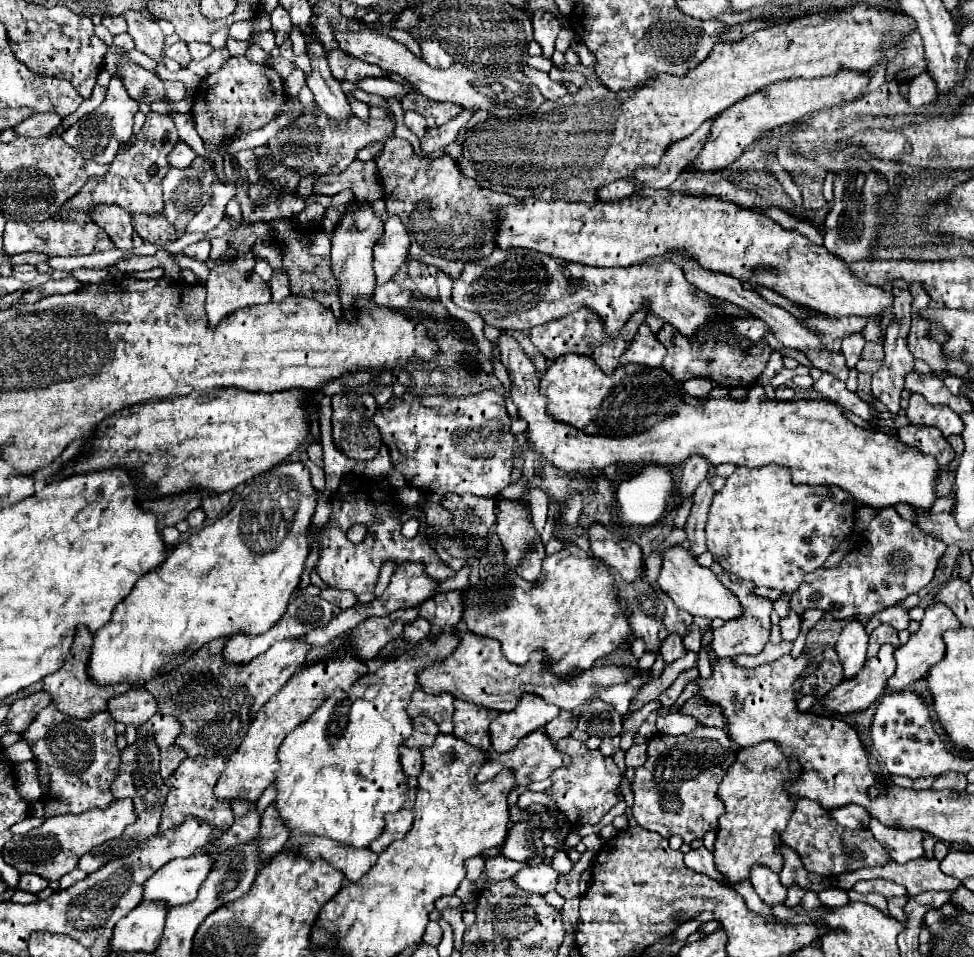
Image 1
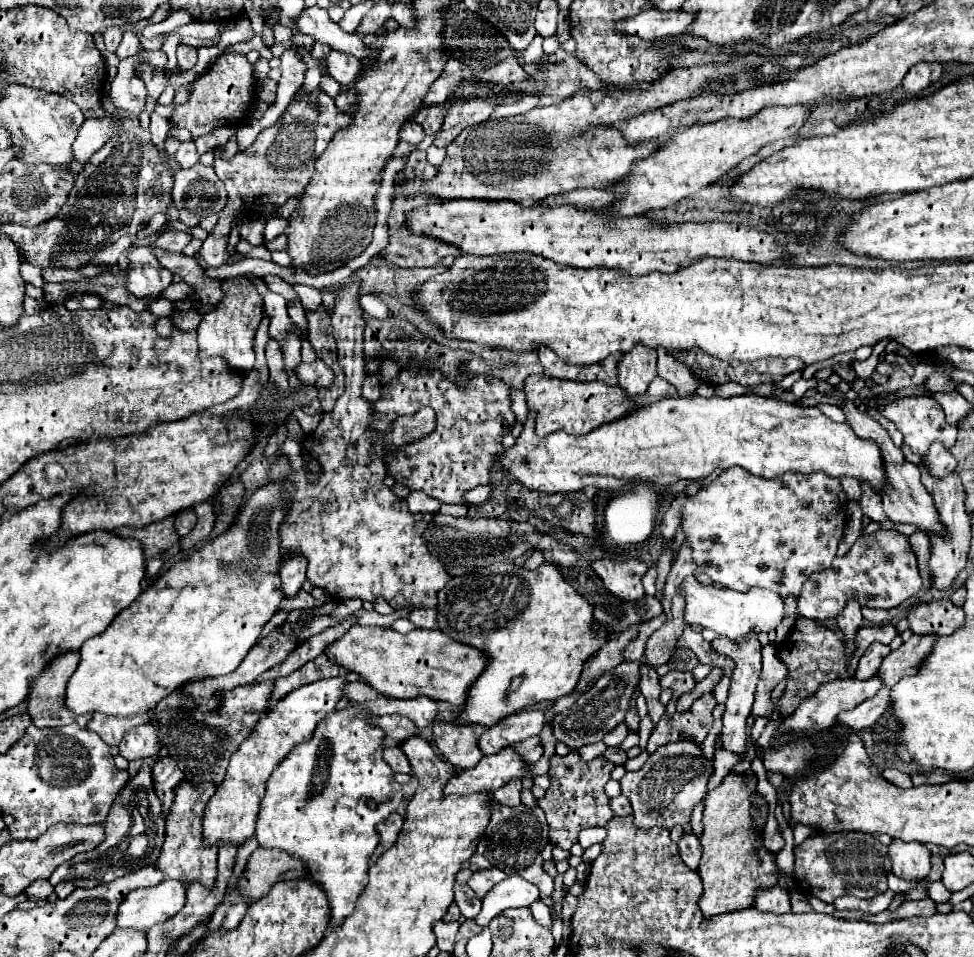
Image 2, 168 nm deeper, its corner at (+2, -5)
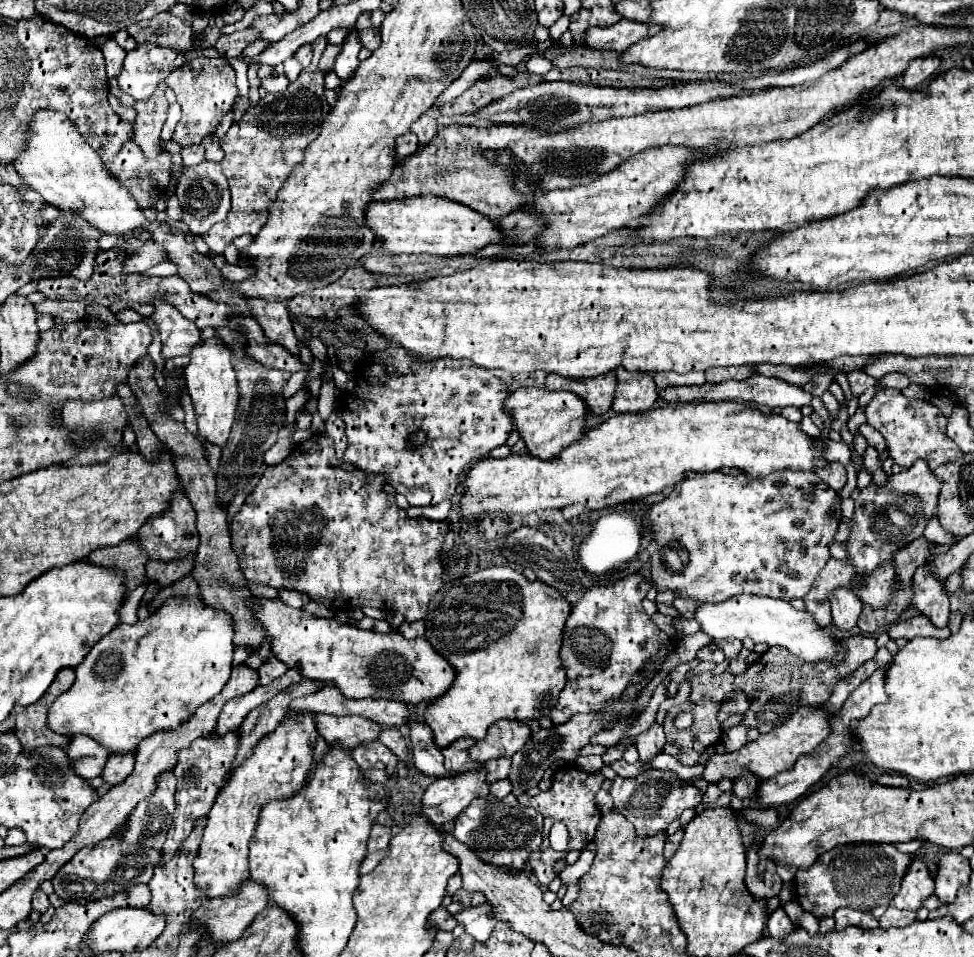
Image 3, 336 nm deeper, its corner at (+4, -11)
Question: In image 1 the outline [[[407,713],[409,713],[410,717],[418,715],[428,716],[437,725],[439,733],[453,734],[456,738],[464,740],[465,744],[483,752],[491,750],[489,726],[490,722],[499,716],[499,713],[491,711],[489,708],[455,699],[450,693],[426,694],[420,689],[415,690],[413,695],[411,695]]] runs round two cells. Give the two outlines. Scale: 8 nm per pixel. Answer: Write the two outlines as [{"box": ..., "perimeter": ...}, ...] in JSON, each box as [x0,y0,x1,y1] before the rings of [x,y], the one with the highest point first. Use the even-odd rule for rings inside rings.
[{"box":[407,690,454,734],"perimeter":[[[415,690],[411,695],[407,713],[410,717],[428,716],[437,725],[439,733],[453,734],[454,696],[450,693],[426,694],[423,690]]]},{"box":[452,699,499,751],"perimeter":[[[455,699],[452,717],[453,735],[477,750],[490,751],[489,726],[498,716],[499,713],[489,708]]]}]

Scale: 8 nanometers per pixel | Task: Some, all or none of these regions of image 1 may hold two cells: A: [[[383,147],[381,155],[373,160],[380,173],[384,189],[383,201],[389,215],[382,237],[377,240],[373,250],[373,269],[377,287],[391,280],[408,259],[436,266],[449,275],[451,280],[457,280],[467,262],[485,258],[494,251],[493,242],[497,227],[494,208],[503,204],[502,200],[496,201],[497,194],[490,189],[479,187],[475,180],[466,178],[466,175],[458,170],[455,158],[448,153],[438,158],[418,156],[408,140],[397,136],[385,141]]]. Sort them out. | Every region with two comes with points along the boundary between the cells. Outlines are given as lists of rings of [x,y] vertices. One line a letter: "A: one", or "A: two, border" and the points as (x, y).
A: two, border (389, 215), (395, 215), (406, 228), (410, 243), (407, 252), (409, 258)

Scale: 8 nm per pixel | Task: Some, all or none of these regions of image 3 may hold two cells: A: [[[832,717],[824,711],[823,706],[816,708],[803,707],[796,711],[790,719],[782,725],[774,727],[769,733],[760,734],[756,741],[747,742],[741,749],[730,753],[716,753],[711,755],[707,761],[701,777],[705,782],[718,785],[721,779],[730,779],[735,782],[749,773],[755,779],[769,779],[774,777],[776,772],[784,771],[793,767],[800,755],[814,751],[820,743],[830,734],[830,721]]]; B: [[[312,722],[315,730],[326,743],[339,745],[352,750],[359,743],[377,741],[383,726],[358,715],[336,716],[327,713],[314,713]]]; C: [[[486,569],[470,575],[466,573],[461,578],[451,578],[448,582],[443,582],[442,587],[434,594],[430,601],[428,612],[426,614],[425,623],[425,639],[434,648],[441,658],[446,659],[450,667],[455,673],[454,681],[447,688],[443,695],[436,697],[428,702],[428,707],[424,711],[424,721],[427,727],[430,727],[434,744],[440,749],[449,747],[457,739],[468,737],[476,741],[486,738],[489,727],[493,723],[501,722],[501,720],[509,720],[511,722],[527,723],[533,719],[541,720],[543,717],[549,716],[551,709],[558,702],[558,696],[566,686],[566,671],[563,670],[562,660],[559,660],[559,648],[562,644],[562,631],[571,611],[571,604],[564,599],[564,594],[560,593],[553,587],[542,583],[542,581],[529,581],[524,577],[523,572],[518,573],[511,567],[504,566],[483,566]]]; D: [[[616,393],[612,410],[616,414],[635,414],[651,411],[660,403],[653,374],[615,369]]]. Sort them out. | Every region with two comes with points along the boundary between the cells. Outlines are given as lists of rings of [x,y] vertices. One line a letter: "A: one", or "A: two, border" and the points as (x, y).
A: one
B: one
C: one
D: one

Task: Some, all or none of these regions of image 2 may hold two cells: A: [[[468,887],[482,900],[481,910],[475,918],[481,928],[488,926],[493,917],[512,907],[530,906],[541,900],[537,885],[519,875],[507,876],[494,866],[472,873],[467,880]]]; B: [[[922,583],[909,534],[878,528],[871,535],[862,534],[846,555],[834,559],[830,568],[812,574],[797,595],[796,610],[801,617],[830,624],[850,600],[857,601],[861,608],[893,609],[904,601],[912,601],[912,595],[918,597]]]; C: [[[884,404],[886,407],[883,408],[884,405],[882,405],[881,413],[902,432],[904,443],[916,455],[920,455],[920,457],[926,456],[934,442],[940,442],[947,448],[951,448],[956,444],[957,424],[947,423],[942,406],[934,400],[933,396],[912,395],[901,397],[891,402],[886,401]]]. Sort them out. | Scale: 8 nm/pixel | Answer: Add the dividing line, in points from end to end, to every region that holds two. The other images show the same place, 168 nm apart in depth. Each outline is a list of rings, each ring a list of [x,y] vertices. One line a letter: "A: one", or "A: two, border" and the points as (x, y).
A: two, border (507, 876), (500, 880), (482, 900)
B: one
C: one

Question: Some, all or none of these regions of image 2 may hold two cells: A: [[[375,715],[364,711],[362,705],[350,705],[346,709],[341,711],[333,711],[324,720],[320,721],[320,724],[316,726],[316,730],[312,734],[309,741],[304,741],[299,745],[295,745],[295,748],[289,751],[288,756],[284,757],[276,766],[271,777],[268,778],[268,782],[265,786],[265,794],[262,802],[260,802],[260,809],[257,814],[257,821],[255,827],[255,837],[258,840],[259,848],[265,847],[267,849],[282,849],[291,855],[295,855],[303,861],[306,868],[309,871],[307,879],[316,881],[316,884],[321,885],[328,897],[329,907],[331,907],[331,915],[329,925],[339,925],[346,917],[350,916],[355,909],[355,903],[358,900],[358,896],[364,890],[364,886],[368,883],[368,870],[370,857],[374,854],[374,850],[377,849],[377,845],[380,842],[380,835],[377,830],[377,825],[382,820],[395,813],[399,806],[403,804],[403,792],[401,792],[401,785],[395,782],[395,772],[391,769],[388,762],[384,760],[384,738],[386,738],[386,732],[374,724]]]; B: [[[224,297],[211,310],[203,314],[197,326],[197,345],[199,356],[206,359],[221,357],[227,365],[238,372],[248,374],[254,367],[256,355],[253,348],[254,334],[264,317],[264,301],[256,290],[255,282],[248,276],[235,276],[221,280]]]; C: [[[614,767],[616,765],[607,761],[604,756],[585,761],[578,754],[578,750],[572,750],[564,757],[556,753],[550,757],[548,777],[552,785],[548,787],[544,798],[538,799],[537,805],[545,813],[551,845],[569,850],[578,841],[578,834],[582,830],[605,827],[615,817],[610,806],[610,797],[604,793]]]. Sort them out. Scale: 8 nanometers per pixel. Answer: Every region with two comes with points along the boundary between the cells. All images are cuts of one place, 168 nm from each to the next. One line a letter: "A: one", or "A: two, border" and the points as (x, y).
A: one
B: one
C: one

